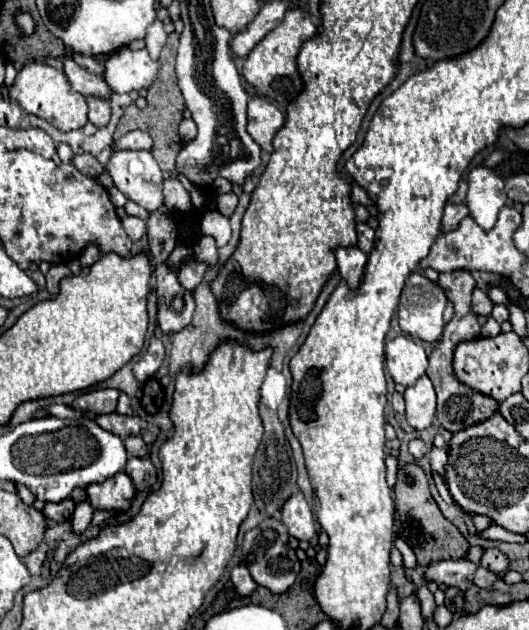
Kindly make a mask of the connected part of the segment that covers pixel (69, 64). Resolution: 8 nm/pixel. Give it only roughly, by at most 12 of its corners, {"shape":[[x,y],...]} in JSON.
{"shape":[[65,58],[63,72],[71,90],[111,100],[105,78]]}

